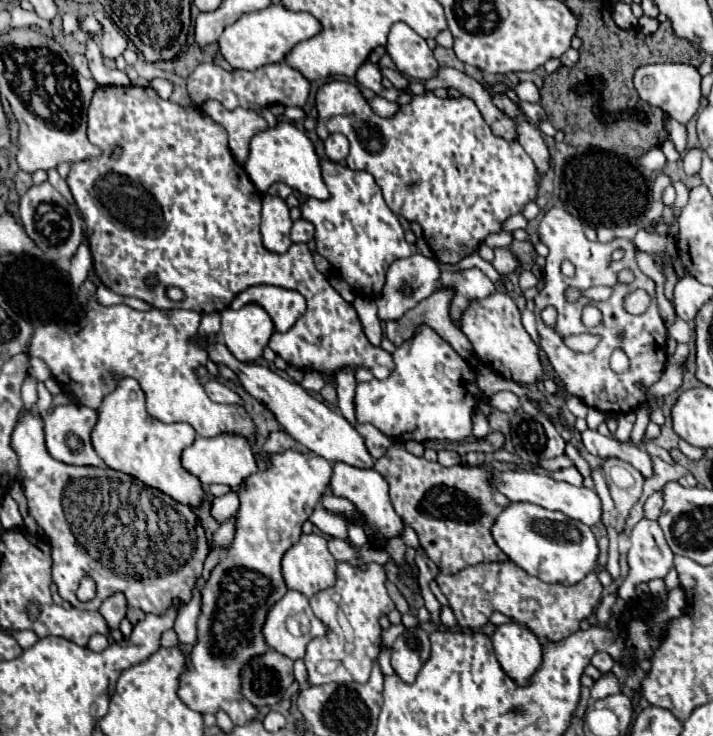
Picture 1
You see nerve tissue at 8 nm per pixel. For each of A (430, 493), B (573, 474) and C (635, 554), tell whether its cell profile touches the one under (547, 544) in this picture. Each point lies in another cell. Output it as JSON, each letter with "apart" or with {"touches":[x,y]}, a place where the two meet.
{"A":{"touches":[493,537]},"B":"apart","C":"apart"}

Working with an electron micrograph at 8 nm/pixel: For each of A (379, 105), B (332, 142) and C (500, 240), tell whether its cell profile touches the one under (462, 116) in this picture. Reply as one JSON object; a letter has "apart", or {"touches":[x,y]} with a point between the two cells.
{"A":{"touches":[379,114]},"B":{"touches":[345,138]},"C":{"touches":[491,233]}}

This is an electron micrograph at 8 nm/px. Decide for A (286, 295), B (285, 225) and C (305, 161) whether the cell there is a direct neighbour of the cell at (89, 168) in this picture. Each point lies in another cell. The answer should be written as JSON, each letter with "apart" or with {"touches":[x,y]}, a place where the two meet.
{"A":{"touches":[283,288]},"B":{"touches":[261,236]},"C":{"touches":[251,180]}}

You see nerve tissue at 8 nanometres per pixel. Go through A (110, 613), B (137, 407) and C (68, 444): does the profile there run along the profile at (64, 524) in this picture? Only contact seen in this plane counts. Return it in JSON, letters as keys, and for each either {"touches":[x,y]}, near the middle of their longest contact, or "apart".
{"A":{"touches":[111,595]},"B":{"touches":[150,486]},"C":{"touches":[61,460]}}

